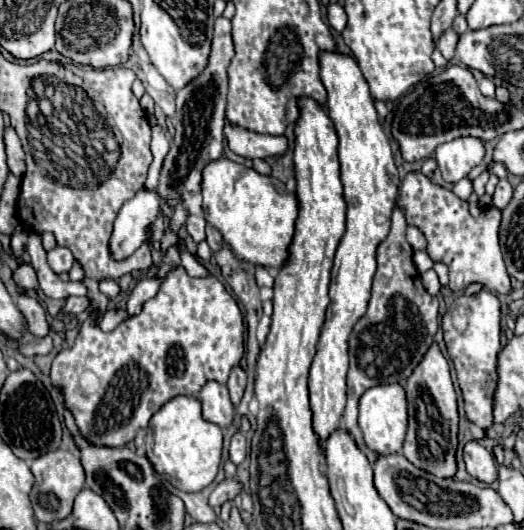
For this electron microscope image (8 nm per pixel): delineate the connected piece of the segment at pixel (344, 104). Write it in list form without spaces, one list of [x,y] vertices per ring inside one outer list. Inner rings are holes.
[[[333,52],[319,54],[321,80],[325,78],[327,108],[339,134],[339,162],[341,184],[347,202],[347,230],[337,246],[335,262],[331,268],[327,320],[321,330],[317,354],[309,374],[309,402],[313,412],[313,430],[319,436],[319,446],[341,426],[345,410],[345,374],[349,368],[349,334],[355,322],[365,314],[371,282],[375,274],[375,250],[387,238],[391,228],[391,212],[397,200],[399,174],[393,162],[391,142],[379,124],[369,84],[353,56]]]

